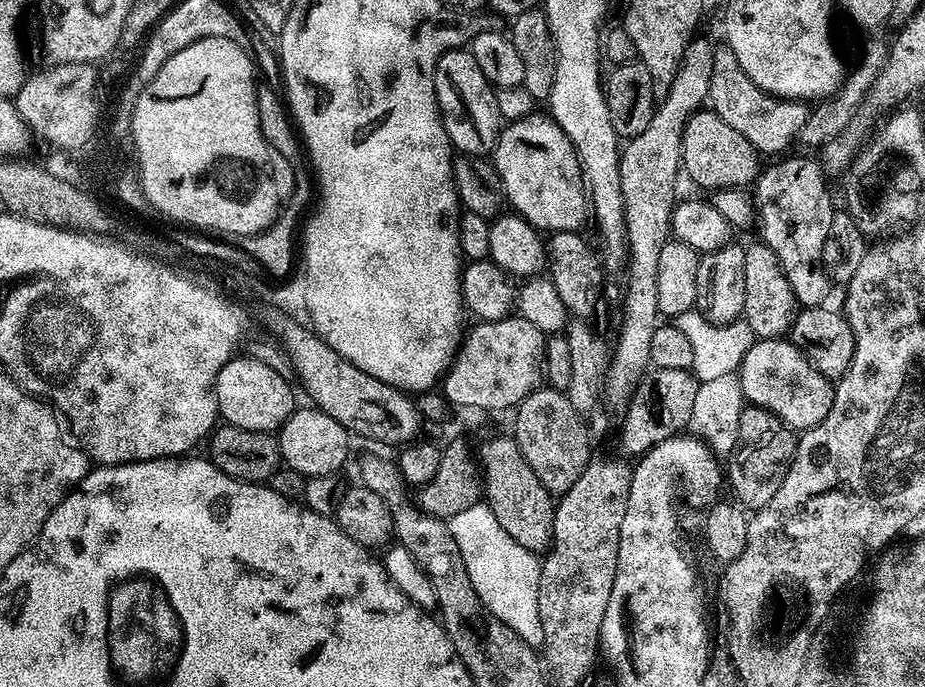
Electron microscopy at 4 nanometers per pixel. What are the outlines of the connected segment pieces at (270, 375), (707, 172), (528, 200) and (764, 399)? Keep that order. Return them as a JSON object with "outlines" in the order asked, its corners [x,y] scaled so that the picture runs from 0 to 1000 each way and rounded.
{"outlines":[[[[267,515],[259,517],[246,524],[234,546],[231,581],[237,604],[254,623],[297,630],[322,592],[320,576],[316,572],[317,560],[307,553],[305,544],[288,533],[288,527],[279,527]]],[[[769,160],[751,163],[739,185],[739,224],[737,245],[757,274],[775,277],[783,274],[808,275],[824,249],[823,223],[818,221],[798,189],[781,178],[776,166]]],[[[576,166],[566,169],[562,175],[552,176],[548,183],[542,185],[541,199],[536,202],[534,237],[541,263],[545,266],[545,284],[548,295],[554,297],[559,310],[565,314],[576,332],[589,335],[594,339],[628,336],[631,319],[638,314],[638,293],[631,272],[631,256],[627,252],[627,233],[623,229],[621,213],[616,201],[602,182],[596,167]]],[[[818,493],[806,509],[798,546],[805,584],[810,590],[830,595],[857,626],[878,623],[881,617],[886,617],[889,608],[893,608],[893,603],[897,603],[901,555],[894,553],[876,528],[869,512],[856,501],[855,493]]]]}

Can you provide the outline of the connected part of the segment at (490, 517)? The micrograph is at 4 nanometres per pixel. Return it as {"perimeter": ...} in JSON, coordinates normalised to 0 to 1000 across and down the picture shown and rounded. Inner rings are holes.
{"perimeter":[[[516,731],[506,739],[493,745],[482,757],[486,777],[491,777],[491,789],[495,789],[495,801],[499,806],[499,818],[504,818],[504,836],[508,836],[508,847],[512,847],[512,859],[517,859],[517,870],[564,934],[583,945],[588,936],[586,929],[586,900],[582,900],[582,841],[585,817],[581,805],[569,801],[569,795],[560,795],[543,766],[538,766],[538,754],[529,742],[526,732]]]}

